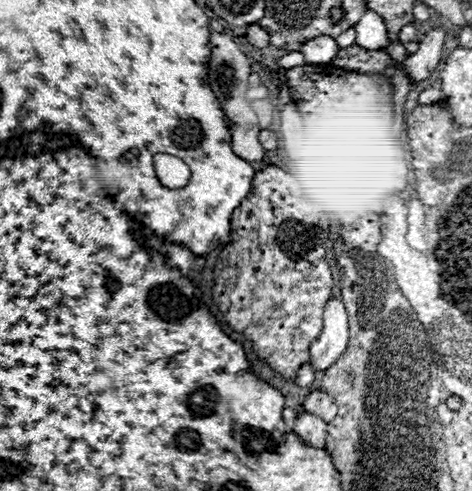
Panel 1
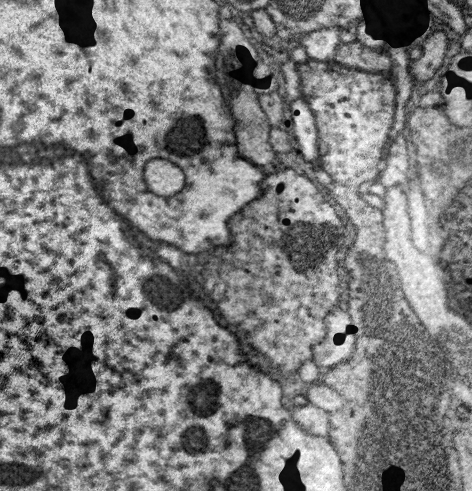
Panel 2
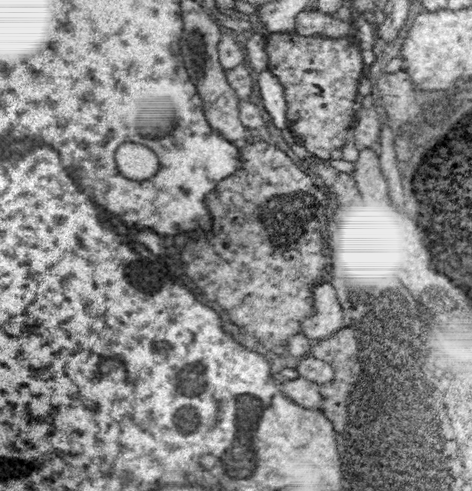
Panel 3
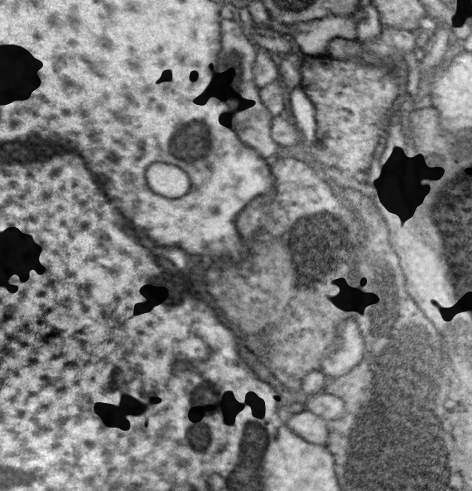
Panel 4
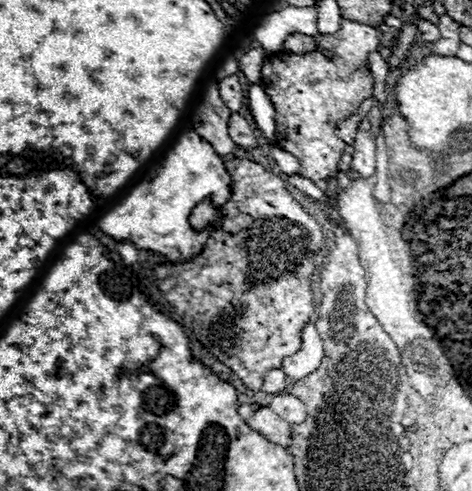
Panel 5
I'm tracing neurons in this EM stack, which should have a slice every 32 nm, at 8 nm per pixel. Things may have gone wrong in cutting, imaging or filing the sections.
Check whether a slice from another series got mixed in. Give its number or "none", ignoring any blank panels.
none

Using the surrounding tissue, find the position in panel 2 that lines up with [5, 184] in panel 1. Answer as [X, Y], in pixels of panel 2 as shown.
[5, 186]

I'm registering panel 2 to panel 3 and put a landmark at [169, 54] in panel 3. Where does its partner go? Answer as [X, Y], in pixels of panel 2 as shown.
[205, 73]

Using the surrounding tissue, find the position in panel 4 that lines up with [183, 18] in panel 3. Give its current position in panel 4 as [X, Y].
[221, 39]

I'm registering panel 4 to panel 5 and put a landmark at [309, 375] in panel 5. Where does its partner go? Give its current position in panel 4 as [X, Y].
[351, 373]

